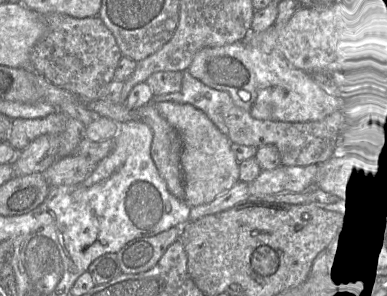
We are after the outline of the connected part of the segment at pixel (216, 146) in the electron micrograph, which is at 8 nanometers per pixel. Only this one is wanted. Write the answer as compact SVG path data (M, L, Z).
M156 102L155 109L179 133L183 147L180 156L180 165L183 173L184 202L190 207L207 204L219 195L230 190L239 180L239 162L231 150L231 141L214 125L214 123L201 110L191 104L174 102Z

